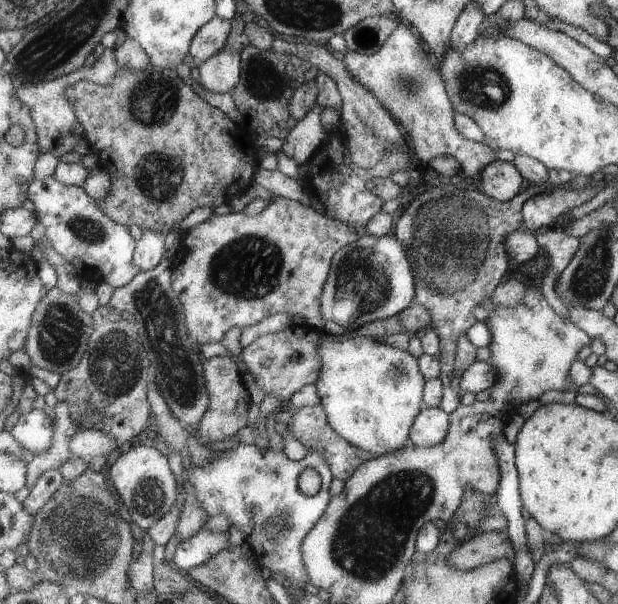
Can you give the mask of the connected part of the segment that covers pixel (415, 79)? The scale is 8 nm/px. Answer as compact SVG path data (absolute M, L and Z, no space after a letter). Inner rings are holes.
M400 20L397 30L382 49L374 55L349 51L343 56L348 71L386 106L394 120L412 140L412 152L421 162L430 163L447 155L462 162L463 176L476 180L490 164L500 161L498 152L482 142L466 139L455 126L455 109L443 80L441 70L432 66L430 56L422 48L419 34Z

